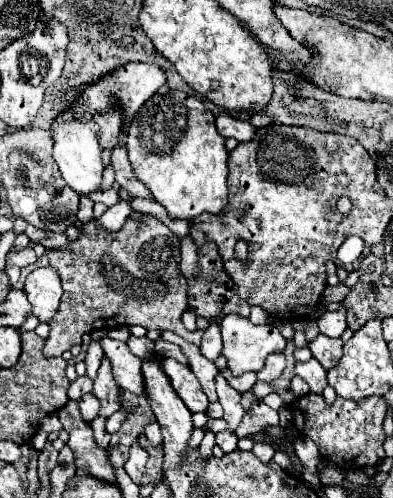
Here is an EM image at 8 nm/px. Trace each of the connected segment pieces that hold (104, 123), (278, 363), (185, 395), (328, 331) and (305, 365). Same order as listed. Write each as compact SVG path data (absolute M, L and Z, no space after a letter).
M114 108L110 112L100 112L94 114L94 124L98 126L98 138L100 138L100 148L102 150L114 150L114 146L118 146L120 142L120 134L124 130L124 122L122 122L122 110Z
M274 352L272 356L268 356L264 368L258 372L258 380L274 382L276 378L280 378L282 370L284 370L284 352Z
M170 358L162 360L162 368L168 374L168 378L170 378L174 390L178 392L178 396L182 398L182 402L188 406L188 410L190 412L206 412L208 398L202 392L202 386L200 386L198 378L192 374L192 370Z
M340 306L340 310L336 312L324 312L318 322L320 326L320 332L324 336L330 336L330 338L340 338L344 334L344 330L348 328L346 324L346 308L345 306Z
M310 358L308 362L296 362L296 374L310 384L310 392L314 394L322 394L322 390L328 386L326 370L316 358Z

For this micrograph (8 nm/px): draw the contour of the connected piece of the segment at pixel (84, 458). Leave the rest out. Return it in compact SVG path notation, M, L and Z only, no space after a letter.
M68 400L64 408L58 410L58 418L62 422L62 428L70 434L68 446L76 456L76 466L84 468L94 478L100 478L104 482L116 482L108 452L98 448L98 444L94 442L92 428L88 422L82 420L78 402Z

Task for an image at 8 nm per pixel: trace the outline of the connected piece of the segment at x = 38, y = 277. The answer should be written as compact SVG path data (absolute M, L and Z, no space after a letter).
M52 266L36 268L34 272L28 274L24 292L28 294L34 316L40 322L50 322L58 310L62 296L62 284L58 272Z

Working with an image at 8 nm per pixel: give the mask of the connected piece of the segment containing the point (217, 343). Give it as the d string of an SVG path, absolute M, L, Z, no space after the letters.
M210 322L202 336L202 354L212 362L222 354L222 338L220 338L220 326L216 322Z

